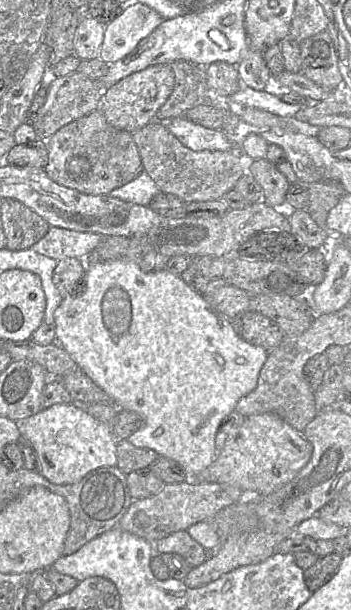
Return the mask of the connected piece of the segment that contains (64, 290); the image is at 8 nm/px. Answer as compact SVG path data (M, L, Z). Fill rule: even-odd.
M66 257L57 262L52 281L62 298L70 294L81 294L85 288L85 284L80 286L80 283L84 281L85 270L86 261L84 259Z

